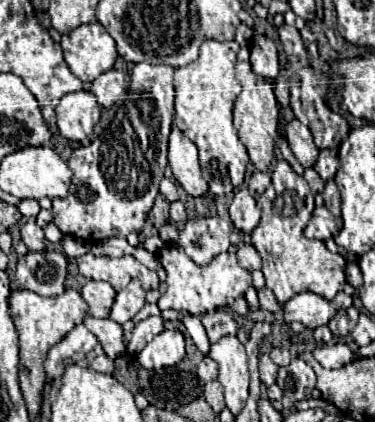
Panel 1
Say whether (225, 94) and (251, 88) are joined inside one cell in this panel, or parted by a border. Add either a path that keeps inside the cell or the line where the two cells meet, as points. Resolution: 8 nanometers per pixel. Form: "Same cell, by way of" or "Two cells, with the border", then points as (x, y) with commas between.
Two cells, with the border (237, 61), (235, 64), (235, 76), (240, 82), (241, 93), (234, 103), (233, 126), (237, 131), (239, 140), (246, 146), (247, 151)

